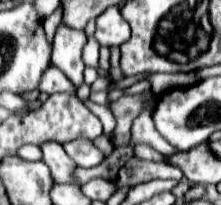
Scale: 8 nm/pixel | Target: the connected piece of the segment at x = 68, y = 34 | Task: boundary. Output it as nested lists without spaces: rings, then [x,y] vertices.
[[[65,25],[57,27],[55,41],[53,41],[51,63],[65,73],[65,77],[75,85],[75,89],[79,89],[83,83],[85,65],[81,61],[81,51],[85,41],[87,37],[83,31],[67,29]]]

